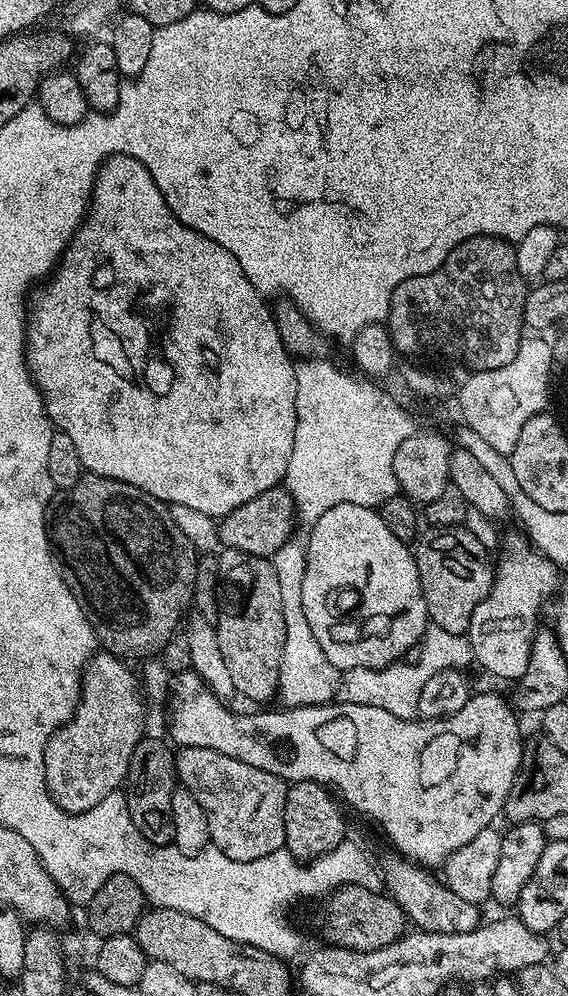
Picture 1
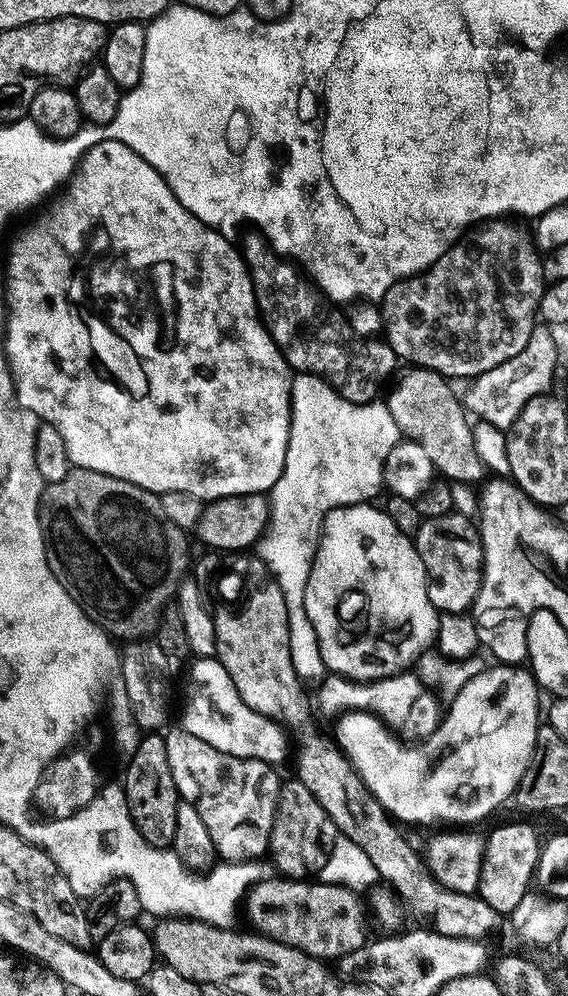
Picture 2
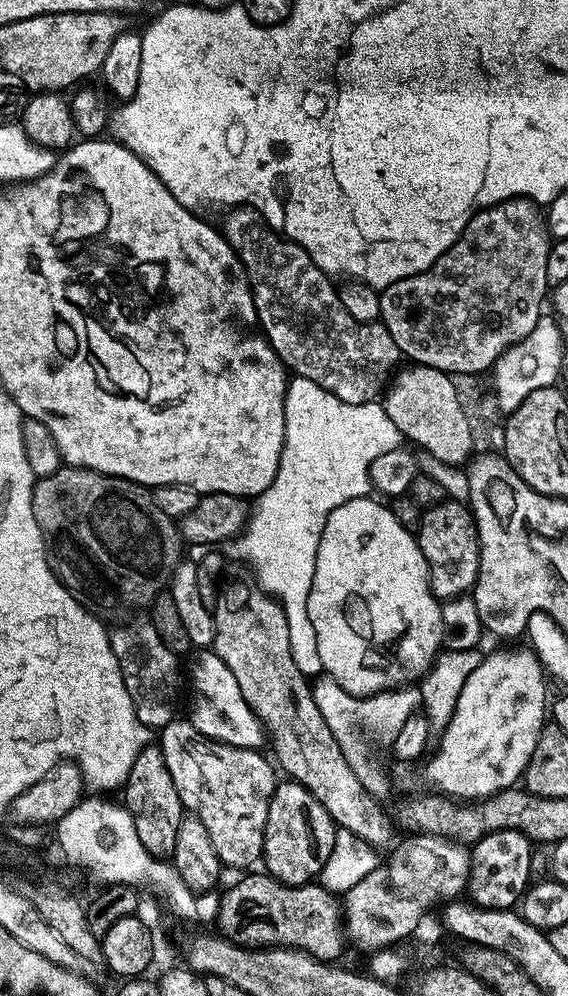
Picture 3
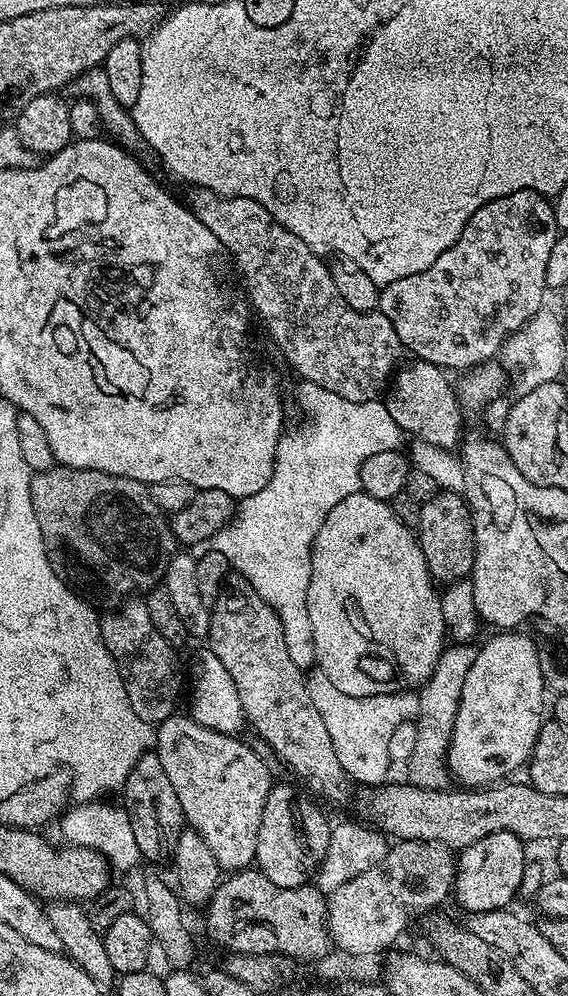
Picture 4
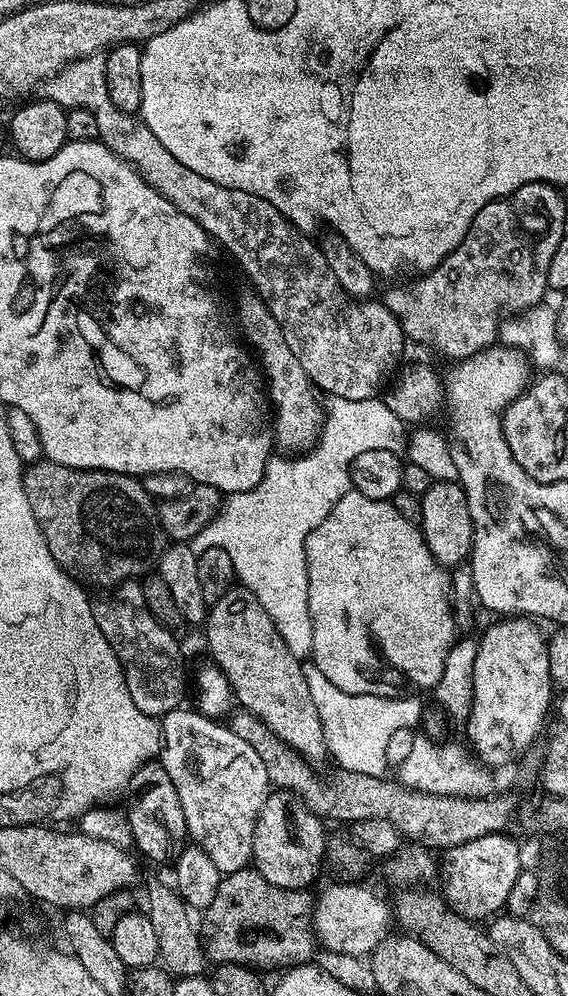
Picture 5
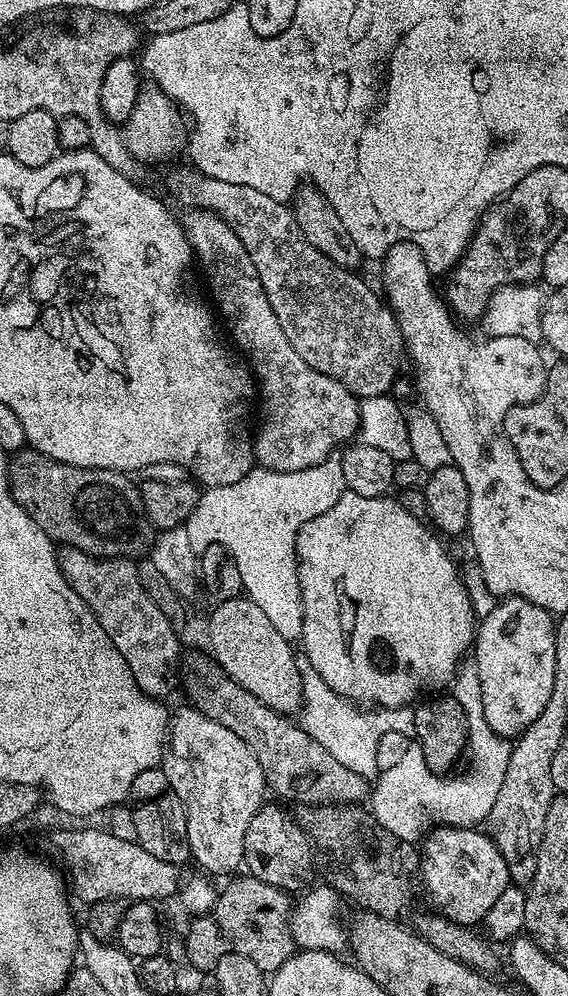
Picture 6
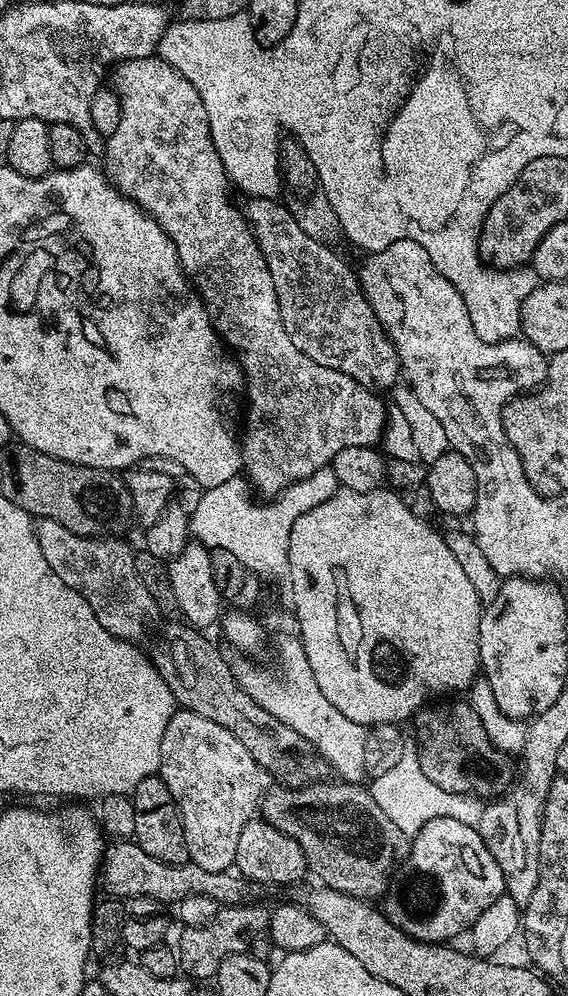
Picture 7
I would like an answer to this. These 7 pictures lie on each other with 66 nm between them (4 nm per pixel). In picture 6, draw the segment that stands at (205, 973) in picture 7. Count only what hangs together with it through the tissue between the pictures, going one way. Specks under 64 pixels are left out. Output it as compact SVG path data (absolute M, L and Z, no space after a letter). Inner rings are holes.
M243 875L232 878L237 880L229 879L229 884L219 889L214 910L191 921L184 948L188 951L189 962L200 972L211 973L226 954L242 954L265 970L286 963L294 955L293 897L278 886L270 886L270 882Z

